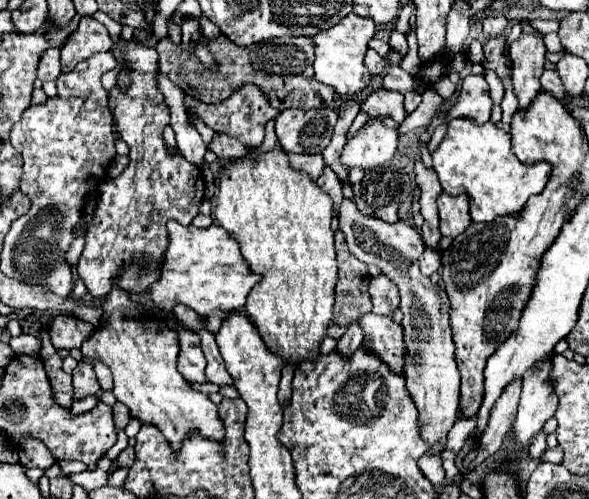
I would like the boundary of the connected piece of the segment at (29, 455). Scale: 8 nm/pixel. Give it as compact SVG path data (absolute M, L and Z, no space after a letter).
M31 437L19 441L19 461L23 461L25 467L39 467L39 469L47 469L49 465L55 463L45 443L39 443L39 439Z

